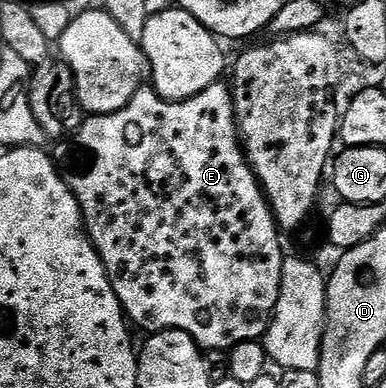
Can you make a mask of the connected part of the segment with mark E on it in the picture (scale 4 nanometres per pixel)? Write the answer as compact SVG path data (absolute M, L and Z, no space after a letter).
M220 80L209 84L197 96L186 98L180 102L169 102L159 97L151 88L140 88L117 112L108 114L92 114L84 117L77 133L71 135L69 141L63 140L53 150L53 158L63 177L63 183L73 192L77 204L83 213L83 225L95 251L101 256L105 272L109 276L109 284L113 284L113 292L117 292L117 300L126 314L132 327L140 326L146 332L160 330L180 330L185 332L204 351L220 350L226 352L242 342L253 342L262 339L271 322L271 314L275 311L277 296L281 288L281 264L285 257L283 246L279 243L281 231L271 215L271 204L263 195L257 176L251 171L247 156L243 152L243 144L239 140L239 130L235 126L235 109L231 103L231 87Z

